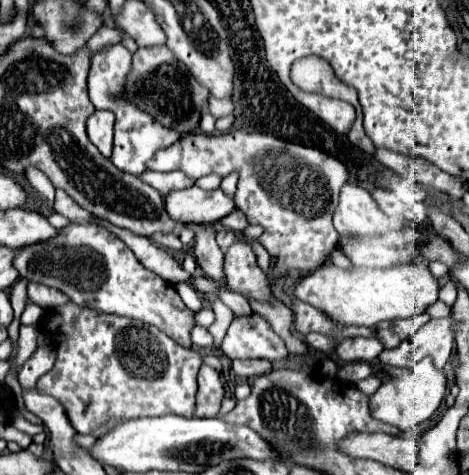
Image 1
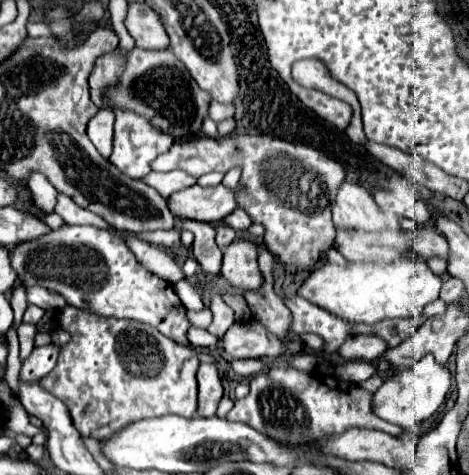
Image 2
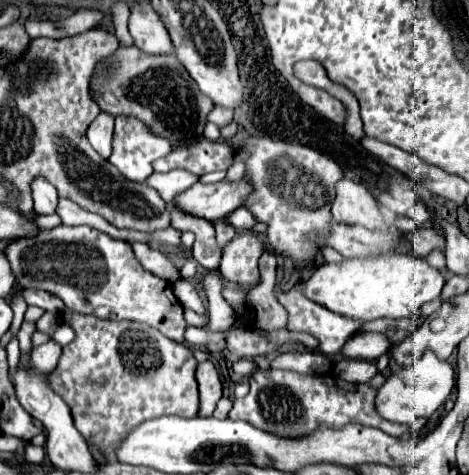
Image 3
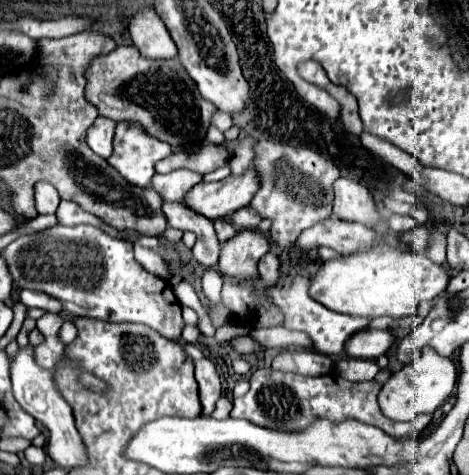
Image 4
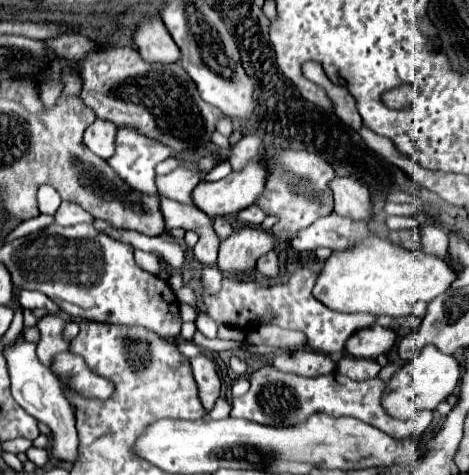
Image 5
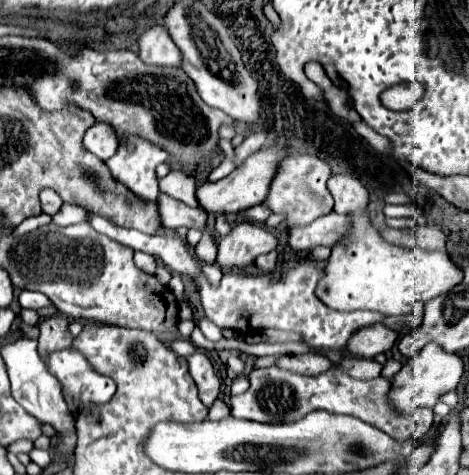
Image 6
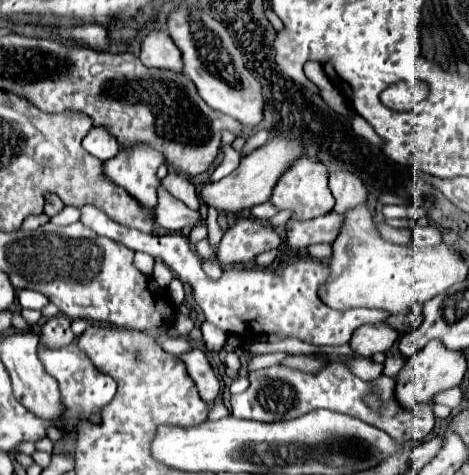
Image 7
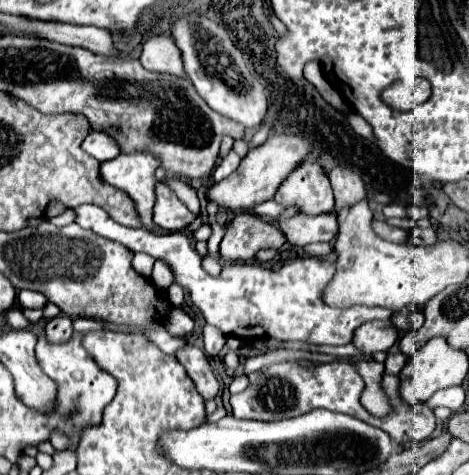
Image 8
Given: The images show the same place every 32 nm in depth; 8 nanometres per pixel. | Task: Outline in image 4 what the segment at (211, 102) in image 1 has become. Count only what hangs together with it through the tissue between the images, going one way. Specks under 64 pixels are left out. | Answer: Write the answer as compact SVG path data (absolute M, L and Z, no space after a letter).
M216 110L216 114L214 114L212 118L214 118L214 126L216 126L220 132L224 132L224 130L228 130L228 128L232 126L232 114L228 114L228 112Z

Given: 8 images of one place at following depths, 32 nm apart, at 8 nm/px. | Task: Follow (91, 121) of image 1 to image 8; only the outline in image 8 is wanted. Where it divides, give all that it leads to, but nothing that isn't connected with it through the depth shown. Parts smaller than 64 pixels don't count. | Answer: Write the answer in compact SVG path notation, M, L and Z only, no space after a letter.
M98 130L88 132L88 136L82 142L82 148L100 162L112 160L120 154L120 148L118 148L116 140L112 140L112 136L108 136L106 132L98 132Z

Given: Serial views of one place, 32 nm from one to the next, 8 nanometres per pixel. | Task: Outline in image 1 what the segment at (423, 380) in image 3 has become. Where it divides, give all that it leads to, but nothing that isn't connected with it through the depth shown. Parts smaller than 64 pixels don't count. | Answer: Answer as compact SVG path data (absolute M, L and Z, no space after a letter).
M424 358L416 364L416 368L410 368L406 376L398 380L388 380L384 382L372 396L370 396L370 412L376 420L396 426L398 430L406 432L428 420L440 406L442 398L446 396L448 390L448 380L444 372L436 370L432 360Z

